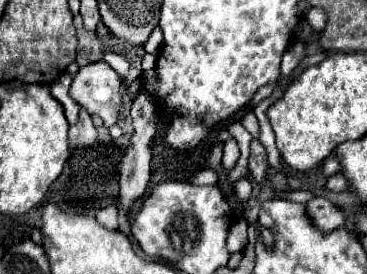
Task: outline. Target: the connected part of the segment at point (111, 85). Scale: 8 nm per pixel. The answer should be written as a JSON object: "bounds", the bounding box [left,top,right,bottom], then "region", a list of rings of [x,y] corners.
{"bounds":[69,61,123,127],"region":[[[105,61],[81,67],[69,93],[91,115],[99,115],[105,121],[105,127],[117,123],[123,105],[121,77]]]}

